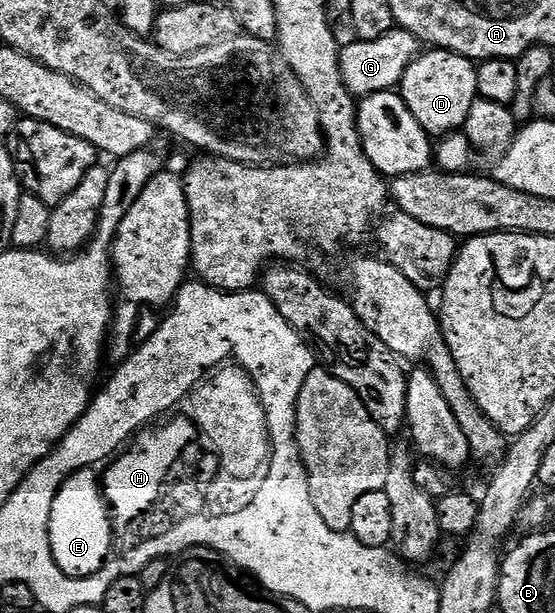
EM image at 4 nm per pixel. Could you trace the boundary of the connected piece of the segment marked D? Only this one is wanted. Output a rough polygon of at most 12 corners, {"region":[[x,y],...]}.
{"region":[[416,57],[398,91],[433,138],[461,131],[478,99],[476,64]]}

